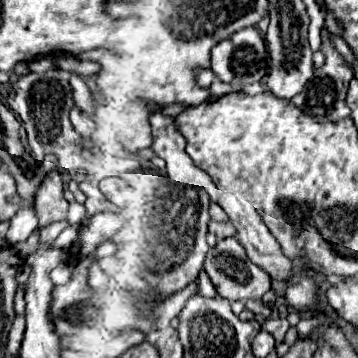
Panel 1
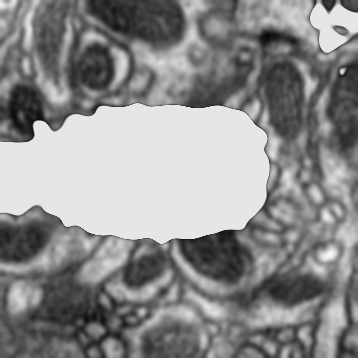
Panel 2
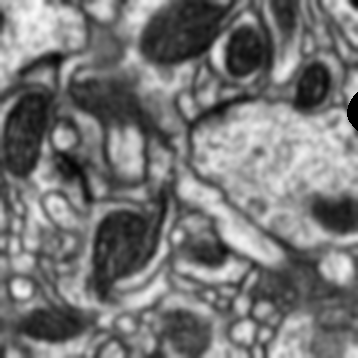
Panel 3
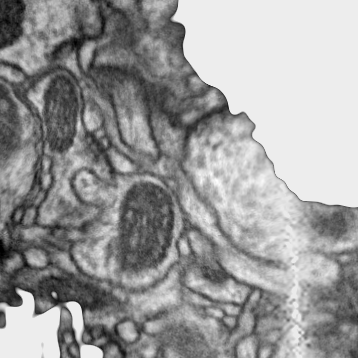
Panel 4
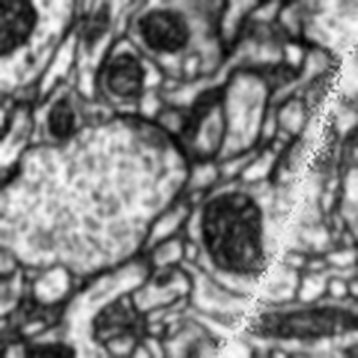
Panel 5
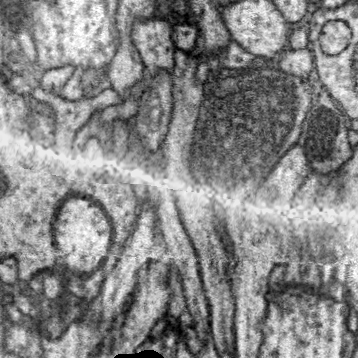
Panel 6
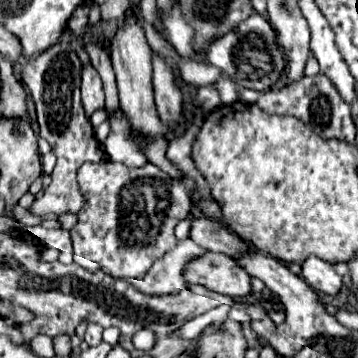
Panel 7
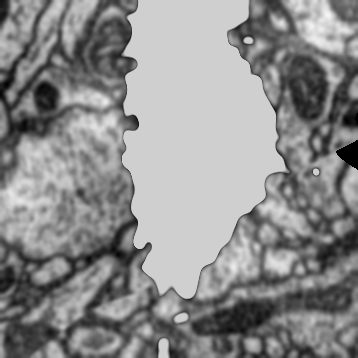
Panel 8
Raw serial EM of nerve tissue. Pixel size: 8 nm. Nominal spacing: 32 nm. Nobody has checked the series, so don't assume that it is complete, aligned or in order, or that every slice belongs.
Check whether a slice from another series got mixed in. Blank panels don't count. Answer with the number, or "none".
6

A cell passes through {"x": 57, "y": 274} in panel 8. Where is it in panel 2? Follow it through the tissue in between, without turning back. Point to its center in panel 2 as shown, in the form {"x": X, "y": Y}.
{"x": 24, "y": 294}

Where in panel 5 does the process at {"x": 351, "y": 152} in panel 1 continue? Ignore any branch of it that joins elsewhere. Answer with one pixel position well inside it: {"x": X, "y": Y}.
{"x": 79, "y": 206}

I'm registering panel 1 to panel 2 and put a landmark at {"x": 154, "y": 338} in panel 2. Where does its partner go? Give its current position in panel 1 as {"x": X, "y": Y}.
{"x": 226, "y": 334}

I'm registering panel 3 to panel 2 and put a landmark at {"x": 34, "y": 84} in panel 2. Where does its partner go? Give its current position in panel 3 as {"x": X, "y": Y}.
{"x": 304, "y": 61}

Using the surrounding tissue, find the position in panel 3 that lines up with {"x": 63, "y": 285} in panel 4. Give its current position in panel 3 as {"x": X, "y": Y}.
{"x": 45, "y": 317}

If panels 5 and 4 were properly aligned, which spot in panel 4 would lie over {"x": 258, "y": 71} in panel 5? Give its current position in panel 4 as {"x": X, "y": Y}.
{"x": 116, "y": 69}

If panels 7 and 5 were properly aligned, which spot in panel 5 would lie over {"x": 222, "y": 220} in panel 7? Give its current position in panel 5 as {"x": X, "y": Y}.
{"x": 151, "y": 239}

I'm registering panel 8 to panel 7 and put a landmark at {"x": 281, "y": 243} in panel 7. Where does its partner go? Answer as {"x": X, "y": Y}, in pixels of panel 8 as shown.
{"x": 91, "y": 239}

